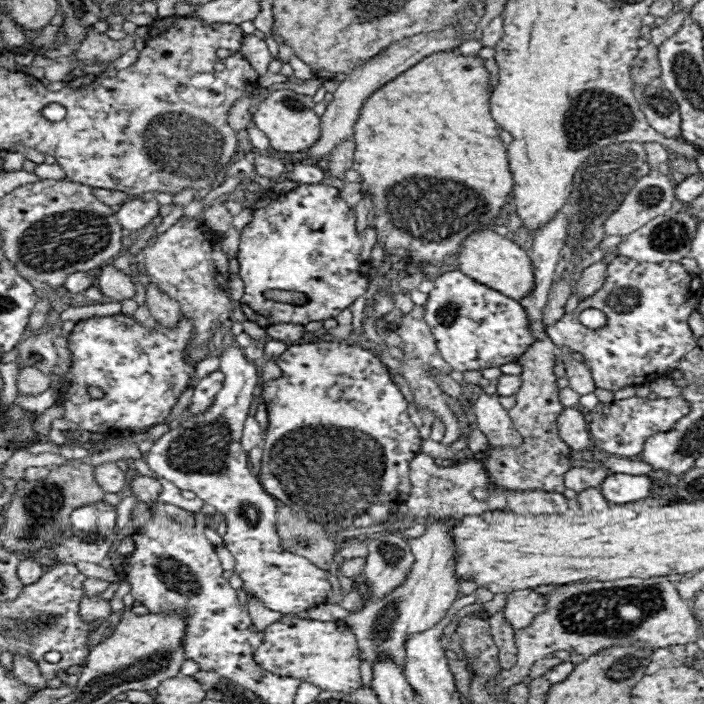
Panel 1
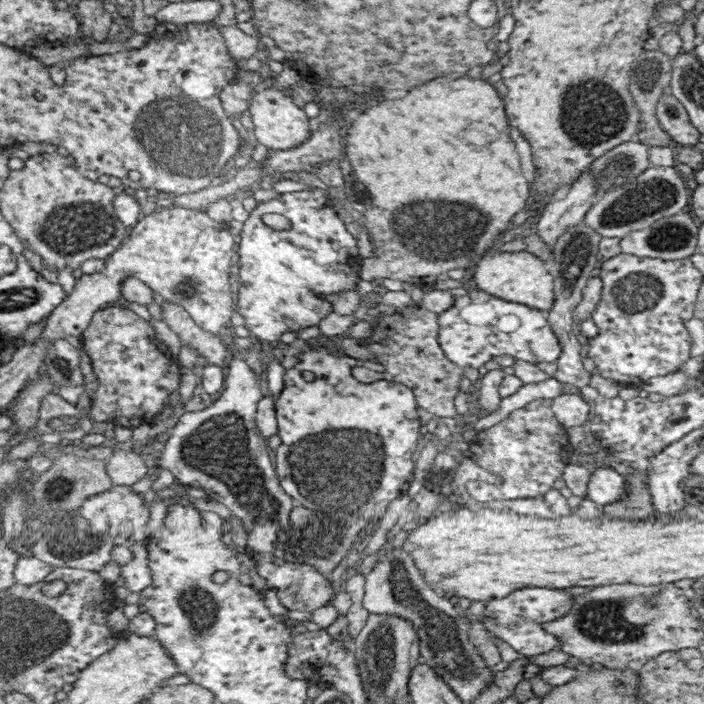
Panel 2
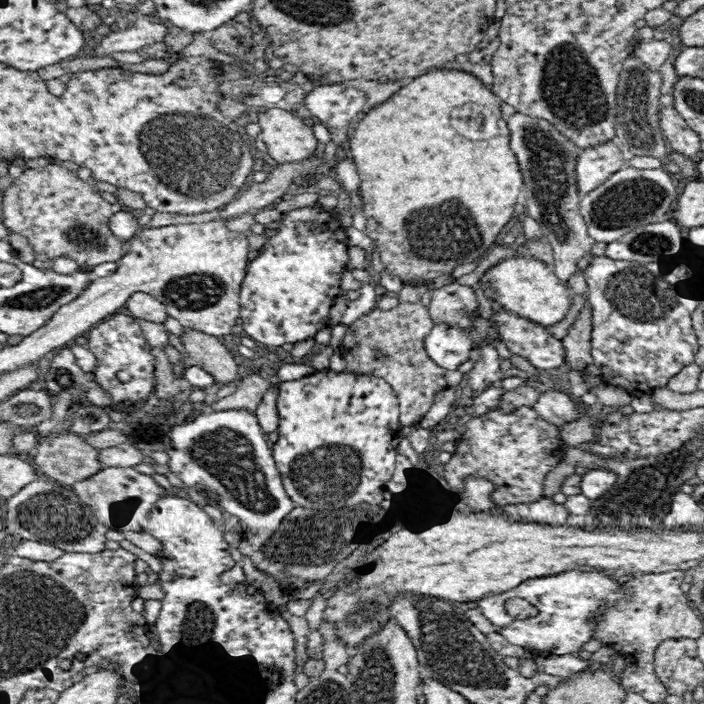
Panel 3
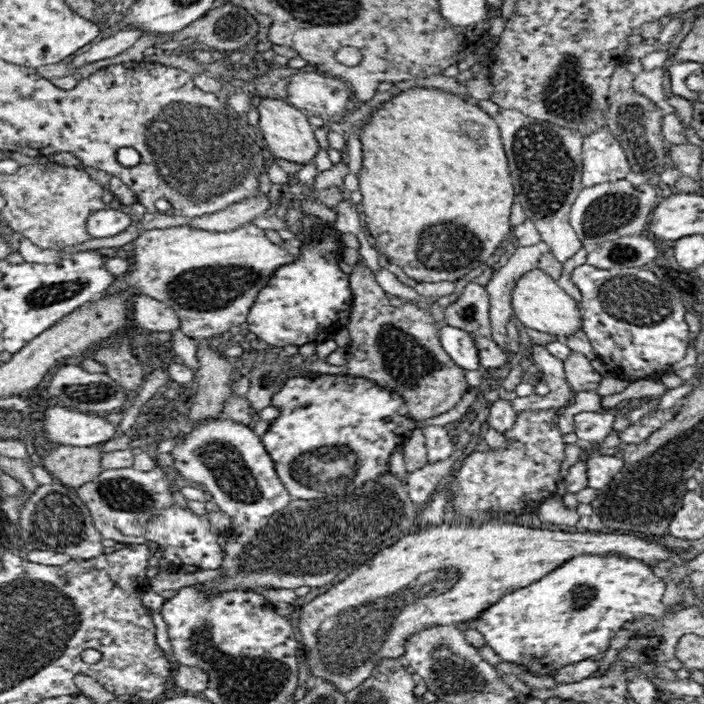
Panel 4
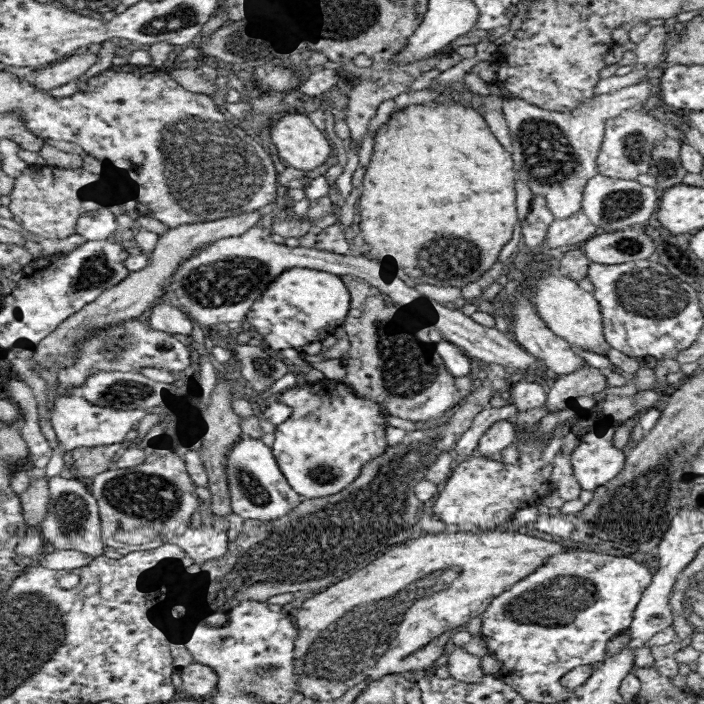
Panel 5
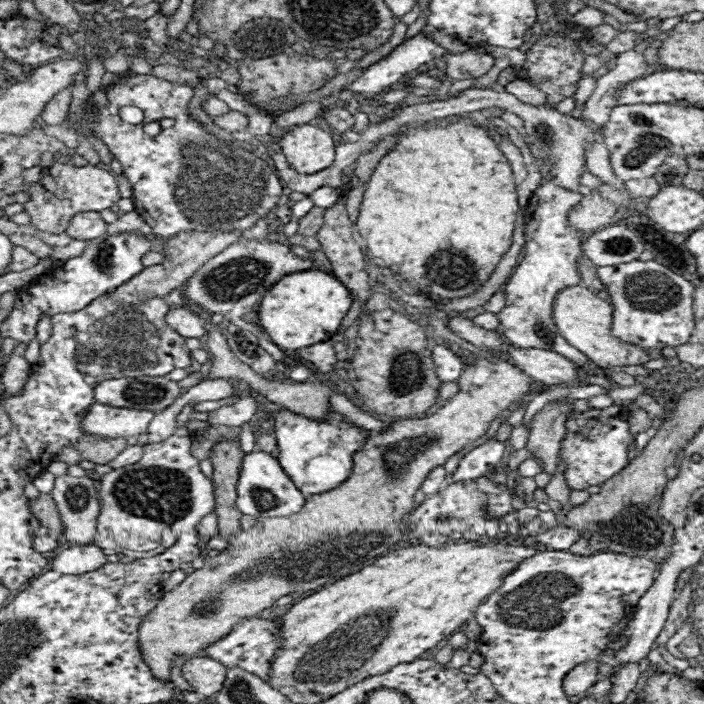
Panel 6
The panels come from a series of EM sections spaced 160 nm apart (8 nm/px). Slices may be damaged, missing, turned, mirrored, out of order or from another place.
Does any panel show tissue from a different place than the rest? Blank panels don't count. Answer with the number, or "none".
none

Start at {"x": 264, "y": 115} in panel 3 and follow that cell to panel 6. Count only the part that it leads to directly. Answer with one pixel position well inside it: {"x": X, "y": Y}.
{"x": 308, "y": 149}

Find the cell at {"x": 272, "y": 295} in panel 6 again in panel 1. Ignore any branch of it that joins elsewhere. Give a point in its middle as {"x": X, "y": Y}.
{"x": 305, "y": 240}

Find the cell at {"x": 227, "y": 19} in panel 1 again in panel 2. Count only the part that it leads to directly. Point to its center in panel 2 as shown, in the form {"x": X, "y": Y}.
{"x": 199, "y": 12}

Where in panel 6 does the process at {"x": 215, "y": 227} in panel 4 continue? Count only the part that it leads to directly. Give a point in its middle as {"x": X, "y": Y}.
{"x": 184, "y": 253}

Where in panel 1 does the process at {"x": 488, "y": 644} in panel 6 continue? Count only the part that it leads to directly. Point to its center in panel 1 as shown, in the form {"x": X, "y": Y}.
{"x": 522, "y": 606}

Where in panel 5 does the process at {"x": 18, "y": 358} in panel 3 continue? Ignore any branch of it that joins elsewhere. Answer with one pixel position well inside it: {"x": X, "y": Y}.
{"x": 219, "y": 284}

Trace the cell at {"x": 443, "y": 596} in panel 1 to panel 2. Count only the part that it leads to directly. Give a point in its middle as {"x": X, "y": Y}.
{"x": 385, "y": 651}

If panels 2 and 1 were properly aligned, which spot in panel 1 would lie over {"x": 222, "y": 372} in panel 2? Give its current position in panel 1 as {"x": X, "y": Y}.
{"x": 215, "y": 377}

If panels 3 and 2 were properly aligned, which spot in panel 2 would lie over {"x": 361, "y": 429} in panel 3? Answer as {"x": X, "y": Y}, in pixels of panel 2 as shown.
{"x": 375, "y": 422}

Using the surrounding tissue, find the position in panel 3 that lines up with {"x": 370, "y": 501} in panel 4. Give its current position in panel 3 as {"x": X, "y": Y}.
{"x": 364, "y": 503}

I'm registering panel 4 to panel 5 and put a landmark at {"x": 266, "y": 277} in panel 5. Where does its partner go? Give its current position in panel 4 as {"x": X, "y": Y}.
{"x": 271, "y": 278}

